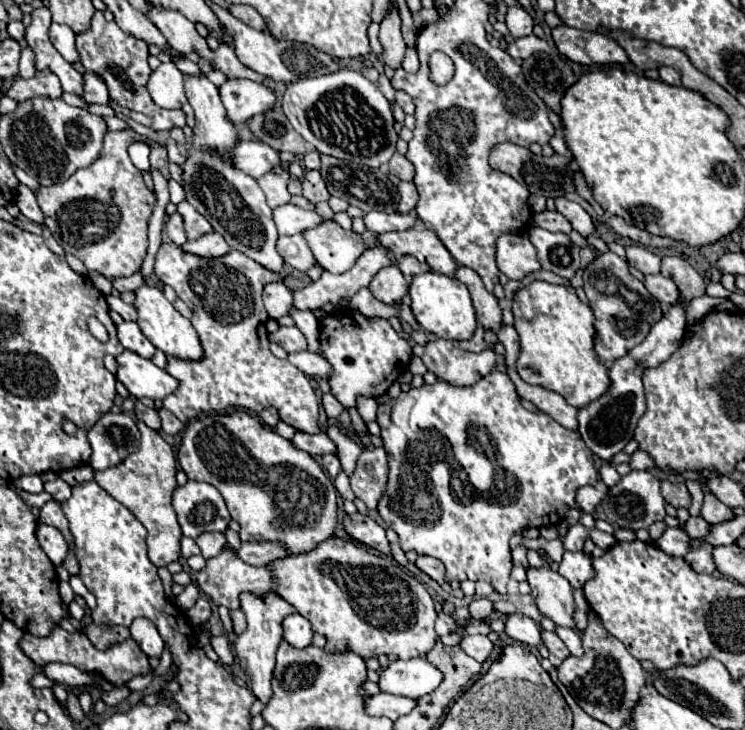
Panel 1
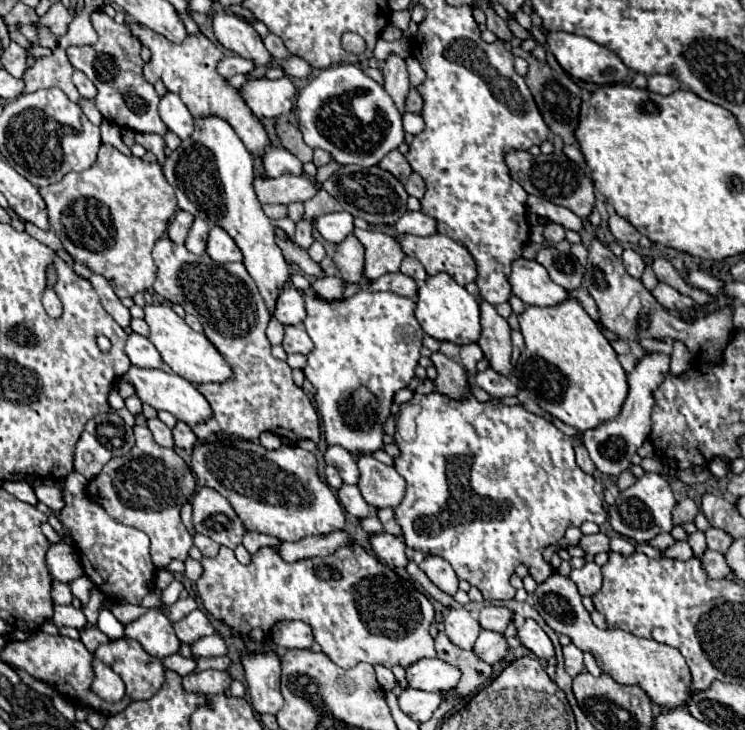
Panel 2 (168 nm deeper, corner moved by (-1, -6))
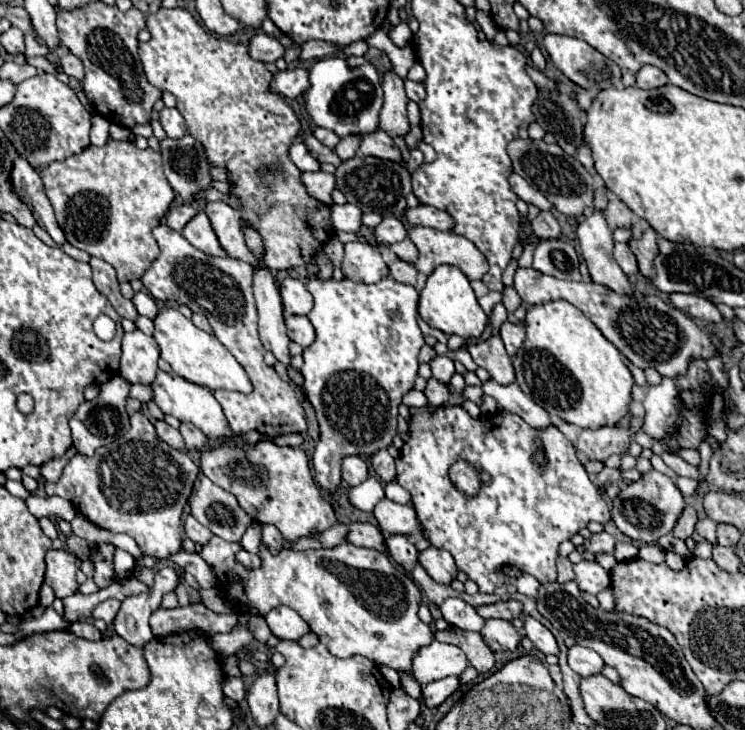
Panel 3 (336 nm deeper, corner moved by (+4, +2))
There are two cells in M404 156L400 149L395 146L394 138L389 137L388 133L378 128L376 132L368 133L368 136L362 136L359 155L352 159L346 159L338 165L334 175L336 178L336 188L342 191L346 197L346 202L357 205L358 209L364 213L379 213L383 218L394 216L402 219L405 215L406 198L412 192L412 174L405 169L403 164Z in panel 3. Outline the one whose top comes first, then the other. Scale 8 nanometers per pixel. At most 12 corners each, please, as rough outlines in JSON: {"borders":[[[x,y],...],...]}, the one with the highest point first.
{"borders":[[[378,128],[362,136],[359,155],[403,162],[394,138]],[[358,155],[338,165],[346,202],[383,218],[405,215],[403,162]]]}

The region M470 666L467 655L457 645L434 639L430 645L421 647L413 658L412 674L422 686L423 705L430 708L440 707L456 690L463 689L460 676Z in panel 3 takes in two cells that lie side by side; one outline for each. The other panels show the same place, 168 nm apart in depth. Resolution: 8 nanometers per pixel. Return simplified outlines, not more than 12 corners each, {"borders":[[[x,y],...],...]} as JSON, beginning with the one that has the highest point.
{"borders":[[[434,639],[412,661],[420,685],[461,676],[471,663],[457,645]],[[460,676],[422,686],[423,705],[440,707],[456,690]]]}

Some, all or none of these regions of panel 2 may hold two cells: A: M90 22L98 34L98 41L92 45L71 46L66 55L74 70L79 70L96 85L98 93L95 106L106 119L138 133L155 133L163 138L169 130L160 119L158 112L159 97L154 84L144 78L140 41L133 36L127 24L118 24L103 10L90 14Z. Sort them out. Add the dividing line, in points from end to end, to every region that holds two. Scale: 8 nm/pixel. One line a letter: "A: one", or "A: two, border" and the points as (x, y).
A: one

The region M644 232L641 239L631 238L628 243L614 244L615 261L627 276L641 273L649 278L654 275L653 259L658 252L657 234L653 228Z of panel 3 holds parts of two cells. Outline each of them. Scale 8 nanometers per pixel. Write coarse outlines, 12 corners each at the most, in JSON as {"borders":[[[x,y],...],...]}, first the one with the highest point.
{"borders":[[[653,228],[641,239],[629,239],[629,248],[637,258],[639,272],[654,275],[653,259],[658,247]],[[615,243],[614,256],[627,276],[640,273],[628,243]]]}

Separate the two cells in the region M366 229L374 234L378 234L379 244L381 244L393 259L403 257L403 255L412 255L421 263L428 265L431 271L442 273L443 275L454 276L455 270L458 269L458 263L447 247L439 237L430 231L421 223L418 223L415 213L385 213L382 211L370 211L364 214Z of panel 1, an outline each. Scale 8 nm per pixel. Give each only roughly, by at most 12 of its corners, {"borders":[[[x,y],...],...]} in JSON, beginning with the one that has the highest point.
{"borders":[[[415,213],[364,214],[374,234],[405,231],[417,226]],[[421,223],[378,234],[393,259],[412,255],[431,271],[454,276],[458,263]]]}

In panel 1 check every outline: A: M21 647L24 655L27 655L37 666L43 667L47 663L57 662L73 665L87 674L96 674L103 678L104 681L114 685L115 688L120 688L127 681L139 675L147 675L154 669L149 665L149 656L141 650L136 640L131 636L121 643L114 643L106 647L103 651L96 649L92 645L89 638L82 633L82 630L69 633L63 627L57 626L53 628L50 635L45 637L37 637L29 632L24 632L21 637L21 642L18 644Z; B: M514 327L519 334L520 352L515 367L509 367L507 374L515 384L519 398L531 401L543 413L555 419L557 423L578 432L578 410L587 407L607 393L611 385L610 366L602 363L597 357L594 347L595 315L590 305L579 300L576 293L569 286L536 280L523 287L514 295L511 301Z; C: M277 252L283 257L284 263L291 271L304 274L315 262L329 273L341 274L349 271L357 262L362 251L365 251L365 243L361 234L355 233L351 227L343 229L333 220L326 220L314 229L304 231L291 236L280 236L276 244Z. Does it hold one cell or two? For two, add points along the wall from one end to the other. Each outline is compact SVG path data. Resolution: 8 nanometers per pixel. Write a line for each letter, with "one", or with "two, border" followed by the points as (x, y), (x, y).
A: one
B: two, border (515, 367), (515, 371), (527, 383), (552, 390), (571, 406), (578, 409)
C: two, border (302, 233), (308, 247), (316, 261)

